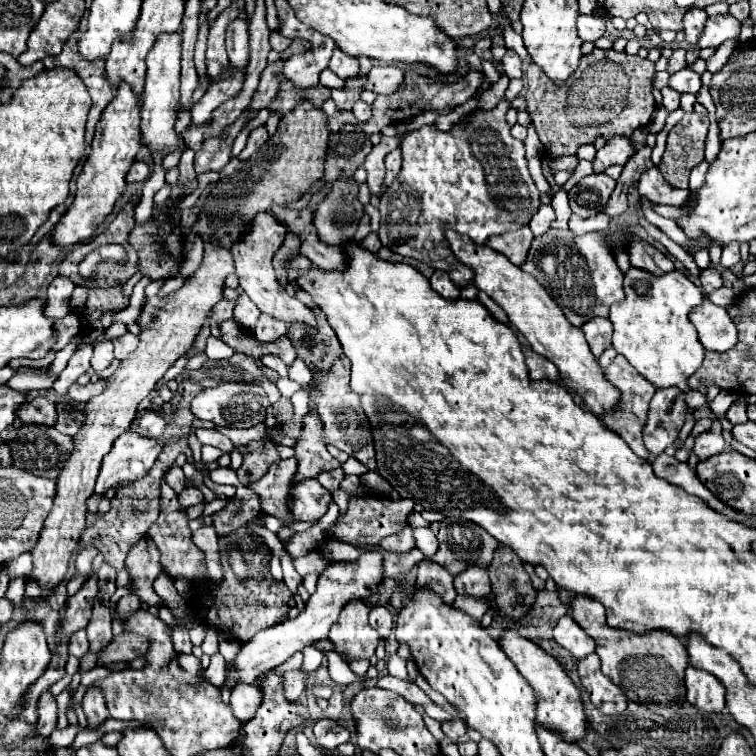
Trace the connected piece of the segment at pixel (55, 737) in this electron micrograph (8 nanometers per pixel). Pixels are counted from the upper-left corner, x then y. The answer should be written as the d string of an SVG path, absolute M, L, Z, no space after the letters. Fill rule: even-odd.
M78 724L75 725L69 725L64 729L58 730L55 729L50 737L50 743L51 746L61 748L61 747L68 747L72 744L76 734L78 733L79 730Z

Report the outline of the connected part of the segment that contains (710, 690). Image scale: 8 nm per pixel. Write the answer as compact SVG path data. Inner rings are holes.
M692 665L684 673L686 699L704 713L724 709L724 685L710 673L694 669Z

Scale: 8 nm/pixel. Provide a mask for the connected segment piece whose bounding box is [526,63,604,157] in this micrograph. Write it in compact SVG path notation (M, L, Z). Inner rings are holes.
M530 63L528 69L526 69L526 79L528 79L528 91L526 91L528 113L532 117L532 125L536 127L536 133L540 137L545 153L550 155L550 157L574 155L582 145L594 143L594 139L598 135L604 135L602 127L574 127L570 123L570 119L566 117L566 93L570 89L570 85L574 83L574 79L580 79L580 77L582 77L582 73L574 73L566 83L554 85L554 81L550 81L546 77L546 73L542 73L542 69L538 69L538 65Z

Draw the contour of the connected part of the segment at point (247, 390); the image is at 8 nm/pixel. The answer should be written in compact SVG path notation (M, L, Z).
M222 383L212 389L204 389L192 399L192 413L196 419L212 421L218 427L236 427L236 429L248 429L264 421L266 409L270 407L270 401L258 385L238 385L238 383Z

